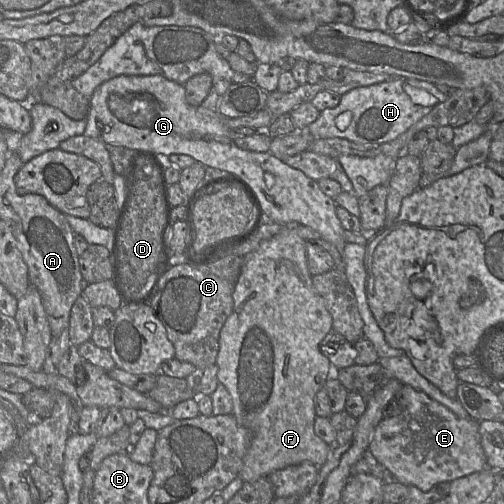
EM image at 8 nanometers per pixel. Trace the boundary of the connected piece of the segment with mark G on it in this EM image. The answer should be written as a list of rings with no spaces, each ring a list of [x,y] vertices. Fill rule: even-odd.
[[[119,75],[101,84],[90,97],[90,109],[83,135],[102,141],[106,145],[119,145],[140,155],[155,155],[165,159],[171,154],[185,154],[204,167],[227,171],[226,174],[243,179],[255,192],[267,221],[280,225],[304,225],[321,235],[321,239],[335,245],[342,253],[345,229],[336,214],[337,204],[319,188],[317,182],[302,171],[292,168],[273,156],[269,151],[254,152],[237,147],[226,119],[218,111],[201,105],[191,106],[186,101],[185,87],[160,75]]]

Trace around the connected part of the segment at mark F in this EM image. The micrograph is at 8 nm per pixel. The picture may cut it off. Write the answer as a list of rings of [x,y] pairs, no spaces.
[[[284,226],[278,234],[261,241],[256,250],[243,257],[233,301],[233,311],[220,332],[216,365],[218,381],[232,397],[234,416],[252,433],[239,476],[244,482],[254,482],[271,472],[305,461],[321,467],[328,460],[332,446],[314,431],[317,417],[314,399],[337,369],[320,349],[325,336],[333,330],[333,320],[325,300],[313,286],[306,259],[306,241],[297,235],[293,226]]]

